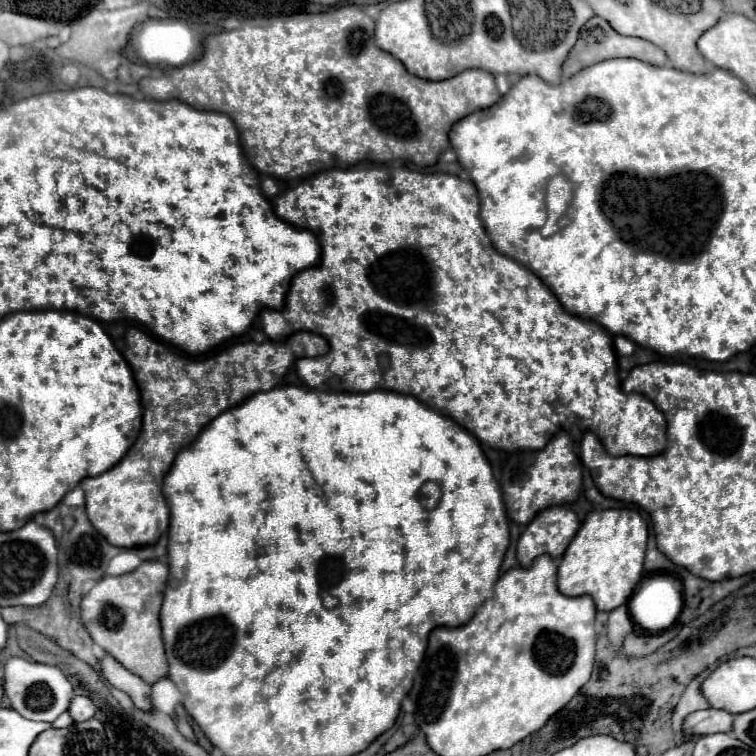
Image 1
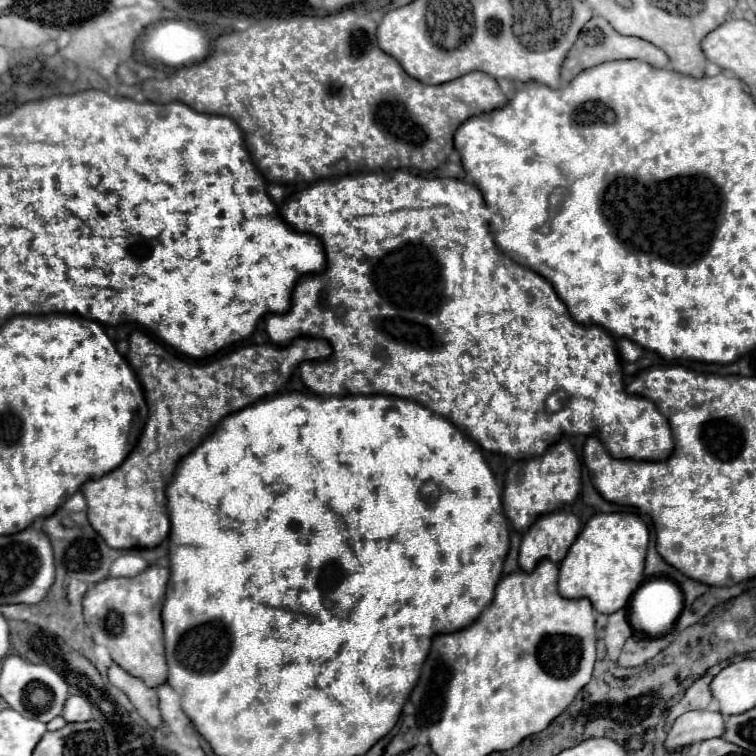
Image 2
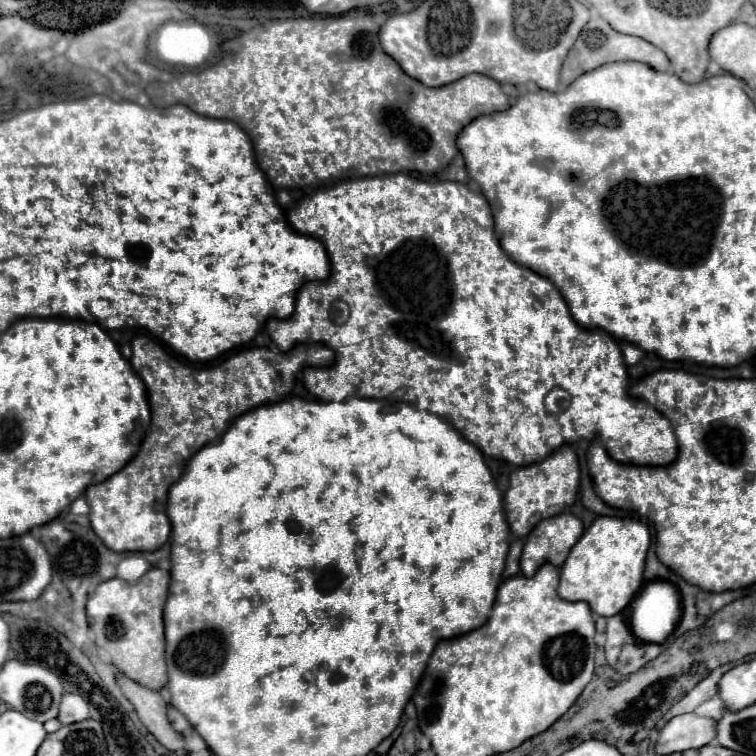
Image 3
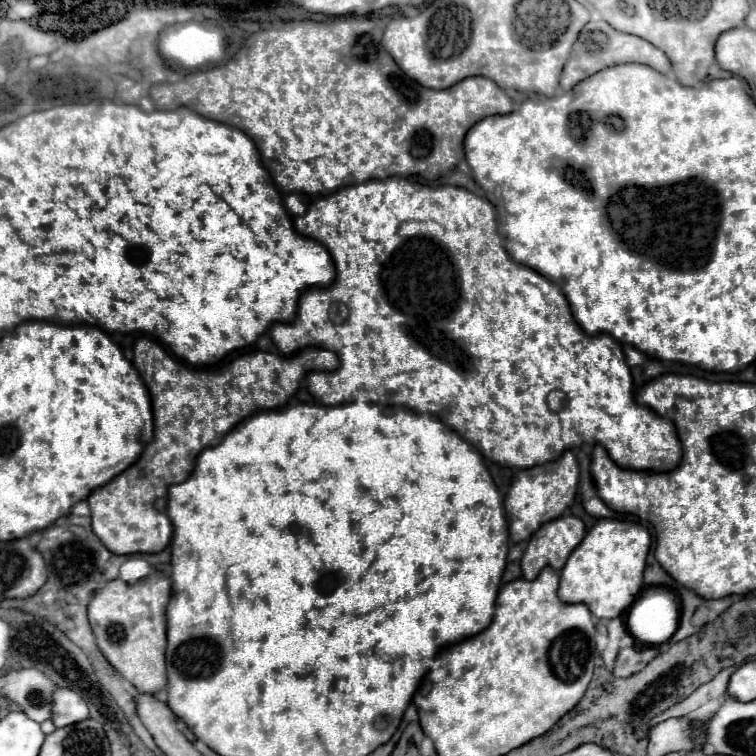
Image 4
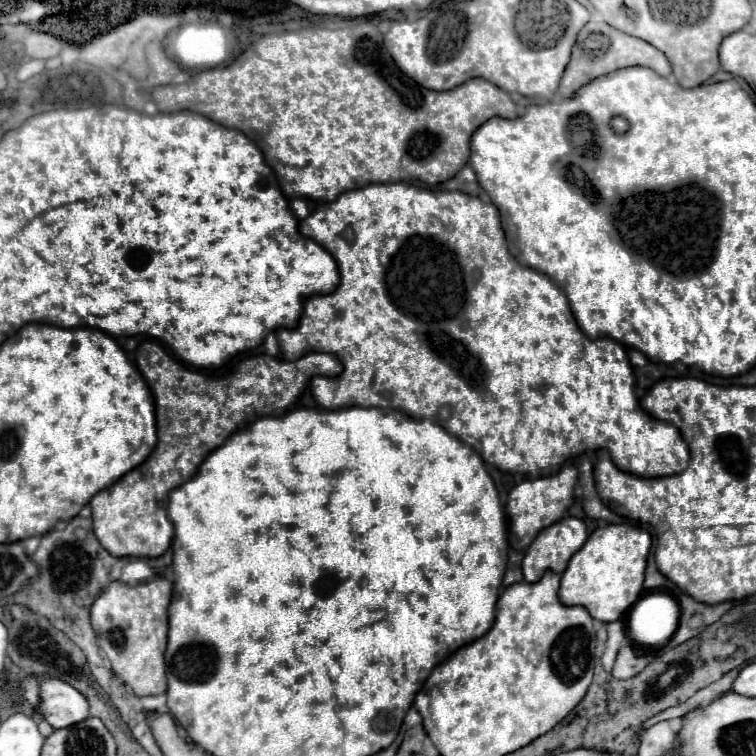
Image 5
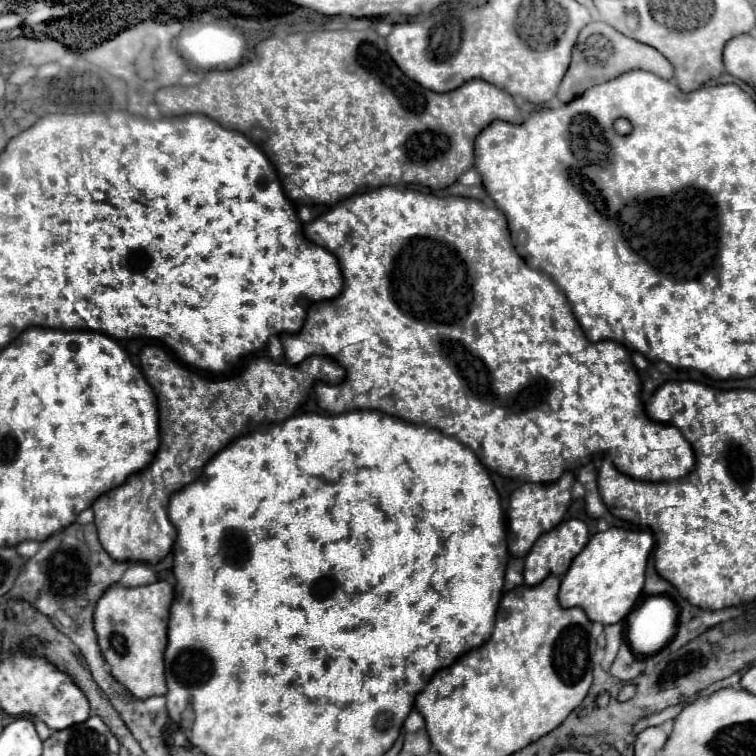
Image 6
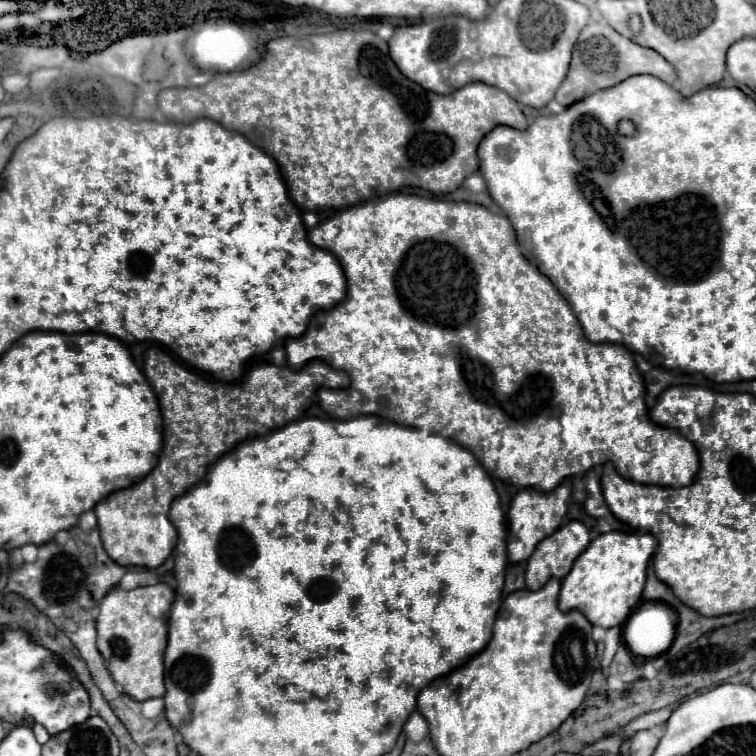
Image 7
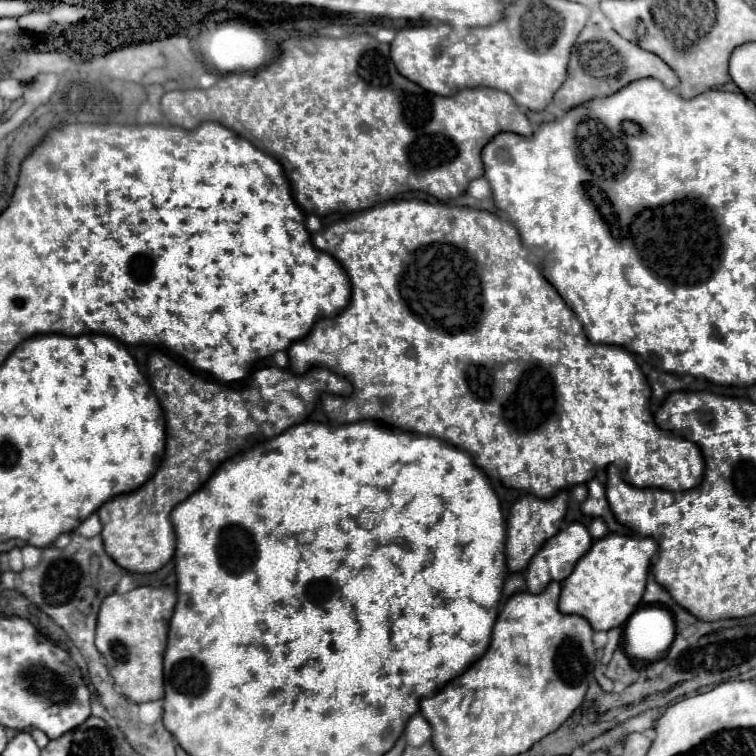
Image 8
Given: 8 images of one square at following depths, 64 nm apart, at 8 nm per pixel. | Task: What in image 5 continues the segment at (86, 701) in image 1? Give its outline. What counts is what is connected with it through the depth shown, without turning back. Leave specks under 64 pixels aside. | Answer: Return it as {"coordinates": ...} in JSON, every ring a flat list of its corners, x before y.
{"coordinates":[[42,678,40,682,40,712,52,728,66,728,88,718,86,698,70,684,56,678]]}

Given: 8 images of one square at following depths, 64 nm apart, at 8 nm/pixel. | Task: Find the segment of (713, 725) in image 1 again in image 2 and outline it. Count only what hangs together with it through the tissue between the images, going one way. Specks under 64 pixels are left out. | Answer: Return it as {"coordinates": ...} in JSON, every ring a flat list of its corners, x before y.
{"coordinates":[[696,710,682,714,666,738,666,750,678,750,700,740,708,740,712,736,724,734,726,718,720,712]]}

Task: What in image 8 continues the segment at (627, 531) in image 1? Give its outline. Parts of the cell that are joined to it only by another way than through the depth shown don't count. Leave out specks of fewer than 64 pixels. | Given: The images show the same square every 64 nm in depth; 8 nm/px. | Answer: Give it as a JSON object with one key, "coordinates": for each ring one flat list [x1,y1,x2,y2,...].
{"coordinates":[[610,532,594,540,592,548,576,562,572,574,562,582,560,612,584,616,594,630,610,630,626,624,642,600,648,568,656,552,658,544,648,536,622,536]]}

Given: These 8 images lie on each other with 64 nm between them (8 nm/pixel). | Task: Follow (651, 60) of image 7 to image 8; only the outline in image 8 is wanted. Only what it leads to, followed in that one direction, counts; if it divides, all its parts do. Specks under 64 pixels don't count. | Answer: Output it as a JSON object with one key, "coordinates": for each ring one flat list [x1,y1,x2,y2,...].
{"coordinates":[[590,24,580,32,574,44,572,58,568,64,568,78,556,92,554,104,562,112,568,112,596,96,610,96,612,92,618,92,620,88,624,88,624,84,630,84,632,80,648,78,648,76,660,80,670,90,678,86,678,76,662,58,658,58,656,54,648,50,642,50,640,46,622,38,614,30,600,30,600,26]]}

